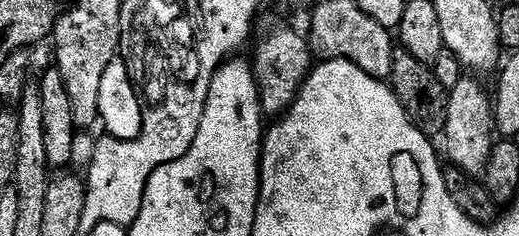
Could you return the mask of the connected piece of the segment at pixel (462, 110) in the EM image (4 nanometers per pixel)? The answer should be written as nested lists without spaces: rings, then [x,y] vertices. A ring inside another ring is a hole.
[[[463,76],[448,92],[450,99],[444,131],[446,137],[444,158],[449,165],[460,168],[466,174],[482,176],[485,175],[486,165],[492,156],[492,148],[496,141],[496,127],[491,91],[489,94],[474,78],[477,77]]]

